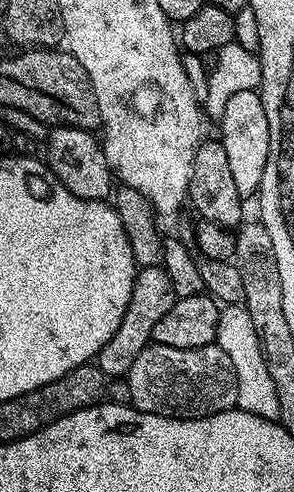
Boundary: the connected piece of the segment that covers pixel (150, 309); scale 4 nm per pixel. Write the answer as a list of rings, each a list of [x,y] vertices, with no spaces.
[[[164,265],[140,267],[131,288],[127,312],[119,328],[115,328],[115,336],[111,336],[111,340],[107,340],[107,344],[103,344],[103,348],[98,352],[95,365],[109,378],[128,375],[131,364],[135,364],[135,356],[139,356],[139,352],[143,352],[143,348],[150,345],[155,324],[159,324],[160,318],[171,312],[174,301],[171,280],[167,280]]]

